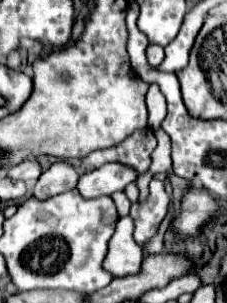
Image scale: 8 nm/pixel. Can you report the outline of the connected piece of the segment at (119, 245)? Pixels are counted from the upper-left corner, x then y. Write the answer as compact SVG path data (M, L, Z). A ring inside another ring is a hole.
M121 217L117 229L109 241L109 253L103 261L103 269L107 269L113 277L139 273L143 261L143 249L133 239L133 221L131 217Z

